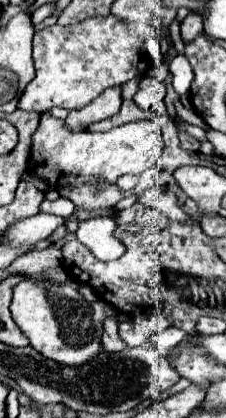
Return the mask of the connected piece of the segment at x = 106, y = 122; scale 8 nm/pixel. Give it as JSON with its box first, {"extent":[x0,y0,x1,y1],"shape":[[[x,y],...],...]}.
{"extent":[88,99,146,131],"shape":[[[126,99],[122,101],[122,107],[116,115],[108,117],[108,119],[102,119],[102,121],[96,121],[92,125],[88,125],[88,131],[106,131],[106,129],[112,129],[112,127],[118,127],[122,123],[132,123],[132,121],[140,121],[140,119],[146,119],[146,111],[142,111],[134,101]]]}

